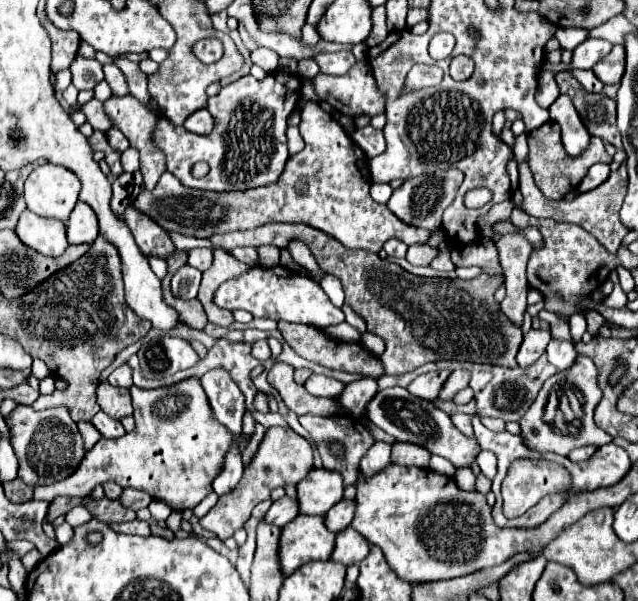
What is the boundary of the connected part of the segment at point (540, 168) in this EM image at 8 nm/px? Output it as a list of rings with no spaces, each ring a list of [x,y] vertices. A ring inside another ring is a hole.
[[[549,121],[545,125],[541,125],[539,129],[531,131],[527,135],[527,143],[529,143],[529,157],[527,157],[527,163],[529,163],[529,169],[535,177],[535,183],[537,187],[543,191],[543,195],[547,199],[563,199],[569,191],[575,191],[577,189],[577,183],[585,177],[587,169],[601,161],[601,163],[611,163],[611,157],[607,155],[605,147],[603,147],[603,141],[599,137],[593,137],[591,139],[591,145],[589,149],[577,157],[577,159],[569,159],[561,147],[561,131],[559,131],[559,125]]]

